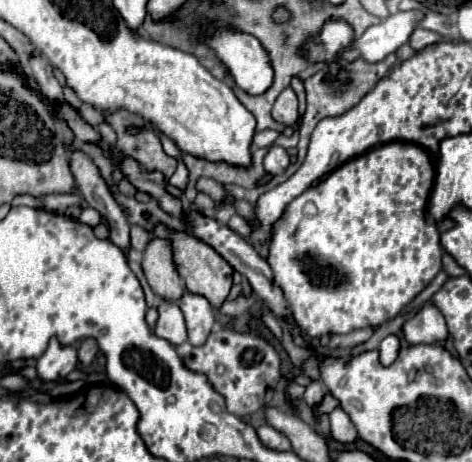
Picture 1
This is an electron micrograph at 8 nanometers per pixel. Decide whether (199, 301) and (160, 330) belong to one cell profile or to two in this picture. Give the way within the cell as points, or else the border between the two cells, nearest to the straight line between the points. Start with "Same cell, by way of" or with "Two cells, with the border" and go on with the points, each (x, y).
Two cells, with the border (177, 300), (177, 303), (179, 304), (179, 307), (181, 308), (181, 311), (183, 312), (186, 321), (188, 333), (187, 344)

